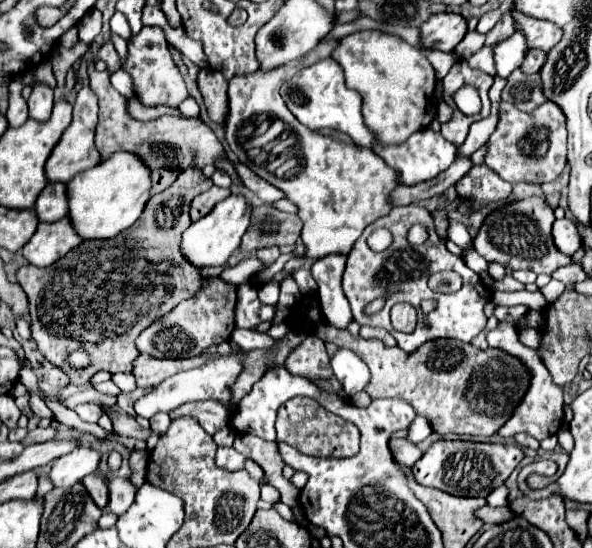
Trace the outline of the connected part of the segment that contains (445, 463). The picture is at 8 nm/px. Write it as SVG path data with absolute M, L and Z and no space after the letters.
M439 439L413 465L411 473L413 473L413 479L419 485L433 487L433 489L445 491L449 495L457 495L457 497L487 497L495 487L505 483L505 479L511 475L511 471L519 465L519 461L523 457L525 457L523 449L517 447L517 445L511 445L511 443L475 443L475 441L445 441L445 439Z

